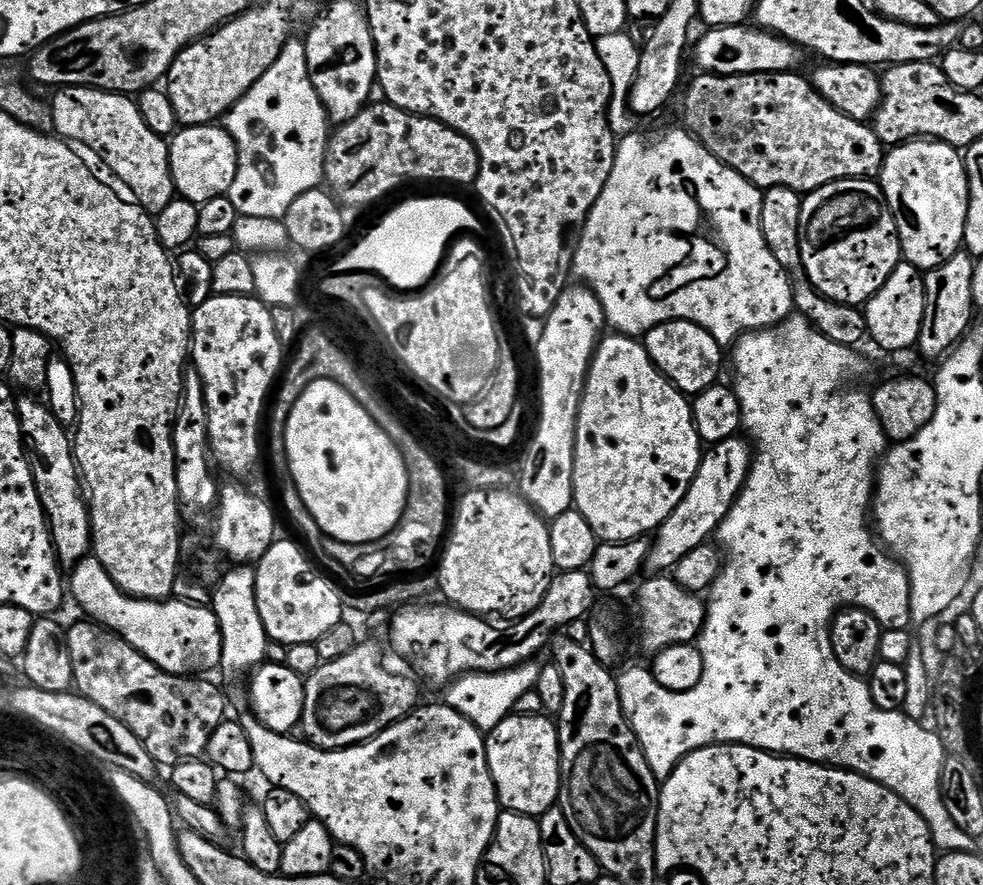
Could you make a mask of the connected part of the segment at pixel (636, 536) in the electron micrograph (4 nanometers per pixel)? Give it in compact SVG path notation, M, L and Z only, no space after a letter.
M619 334L605 335L596 345L596 352L592 355L592 365L588 367L588 377L584 383L584 393L580 399L580 409L576 419L576 441L574 442L574 508L588 519L597 541L624 544L628 540L639 540L655 533L656 529L666 522L666 518L674 514L686 490L690 490L690 482L694 482L694 474L698 474L701 455L702 441L694 426L689 397L679 392L658 370L658 366L654 366L648 351L639 339Z

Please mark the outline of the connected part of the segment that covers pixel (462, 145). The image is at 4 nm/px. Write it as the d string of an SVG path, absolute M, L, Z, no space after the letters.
M387 102L369 103L350 122L339 125L331 133L328 149L324 155L324 179L333 196L345 209L364 208L376 204L383 196L399 190L403 184L415 180L441 180L444 184L475 185L480 169L480 155L475 144L470 143L461 132L455 132L440 120L431 116L416 116Z

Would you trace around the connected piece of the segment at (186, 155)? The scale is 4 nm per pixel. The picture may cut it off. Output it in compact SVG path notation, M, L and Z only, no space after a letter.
M216 124L181 127L171 137L168 161L179 199L189 200L192 206L210 202L210 198L227 196L230 186L234 186L234 174L238 174L238 150L234 138L230 138L227 128Z

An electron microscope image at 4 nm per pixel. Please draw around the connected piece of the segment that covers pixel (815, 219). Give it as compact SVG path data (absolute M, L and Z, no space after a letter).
M875 179L839 180L807 193L803 197L800 219L800 266L812 287L828 300L839 304L863 306L882 290L882 285L902 262L900 236L890 206L884 201L884 189Z

